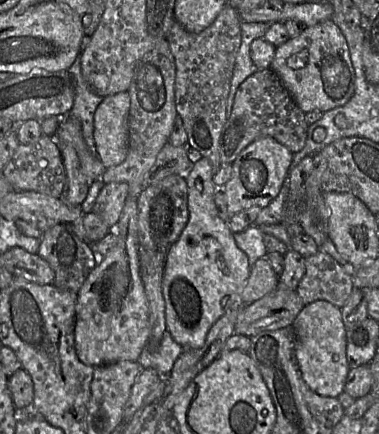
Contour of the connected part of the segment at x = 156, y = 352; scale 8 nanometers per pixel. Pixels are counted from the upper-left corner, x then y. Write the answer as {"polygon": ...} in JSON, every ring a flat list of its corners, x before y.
{"polygon":[[166,330,157,348,148,347,146,344,138,362,142,369,153,368,158,372,161,381,167,381,175,361,183,350,183,347]]}

